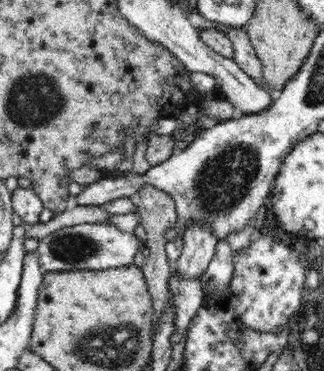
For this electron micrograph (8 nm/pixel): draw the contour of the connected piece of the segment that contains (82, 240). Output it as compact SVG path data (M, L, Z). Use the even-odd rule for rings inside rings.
M82 223L62 227L42 237L37 247L41 268L45 271L105 270L134 264L138 251L145 251L142 242L134 232L120 230L114 224Z

